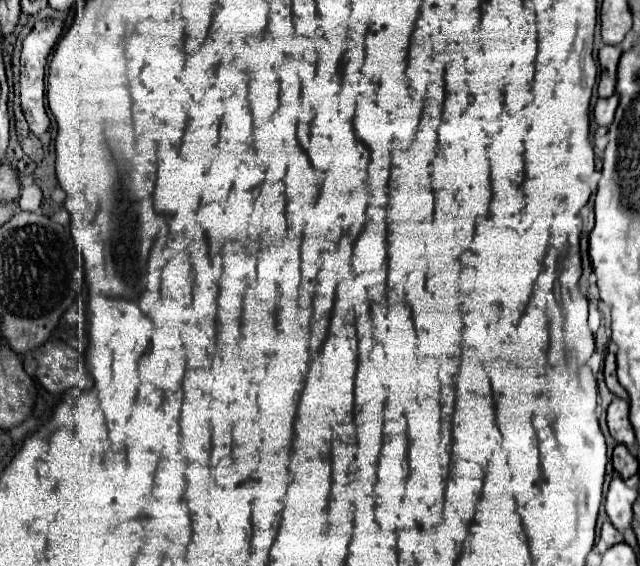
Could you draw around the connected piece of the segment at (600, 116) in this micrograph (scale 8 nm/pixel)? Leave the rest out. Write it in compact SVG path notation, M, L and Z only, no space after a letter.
M613 94L613 96L609 96L609 98L599 98L597 100L597 104L595 104L595 122L599 124L599 126L609 126L611 122L613 122L613 114L615 114L615 108L617 108L617 104L619 104L619 96L617 94Z

